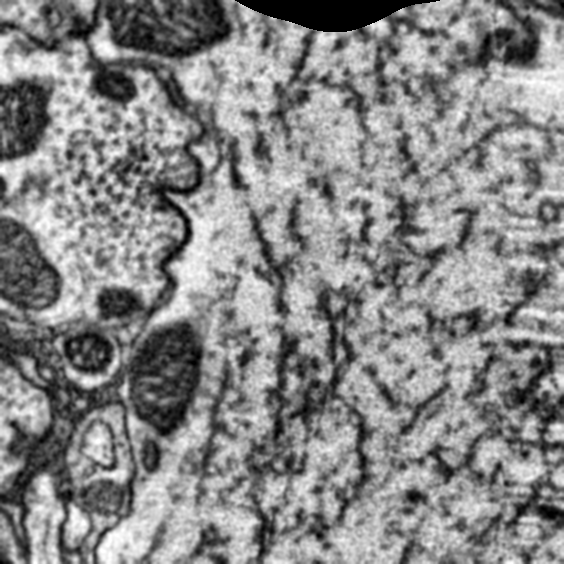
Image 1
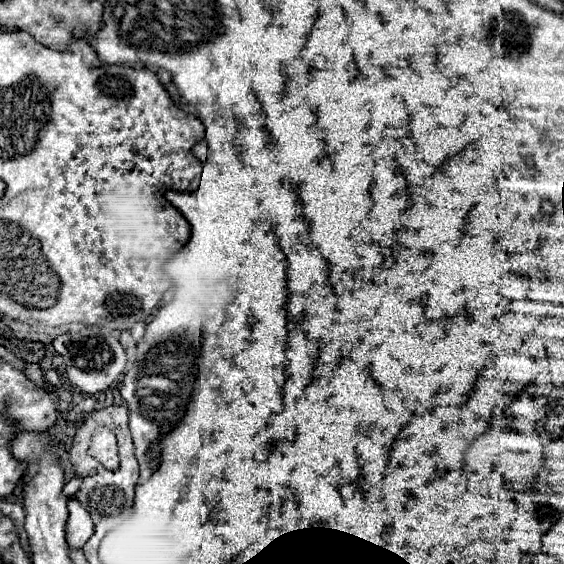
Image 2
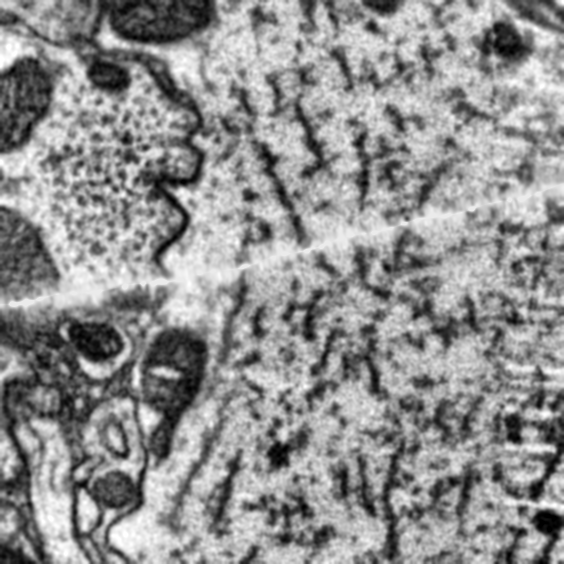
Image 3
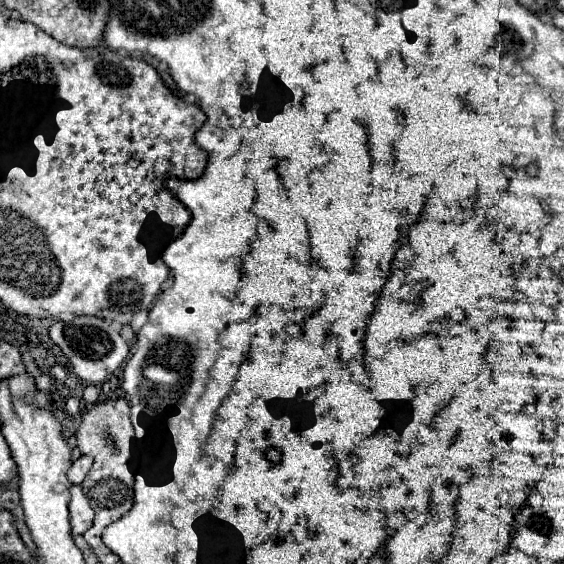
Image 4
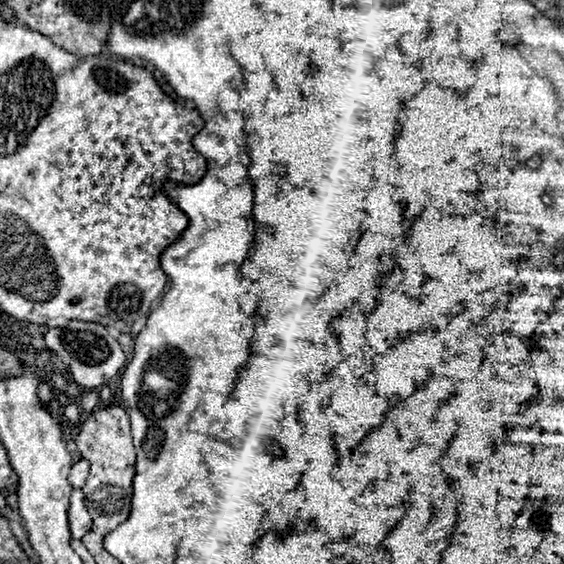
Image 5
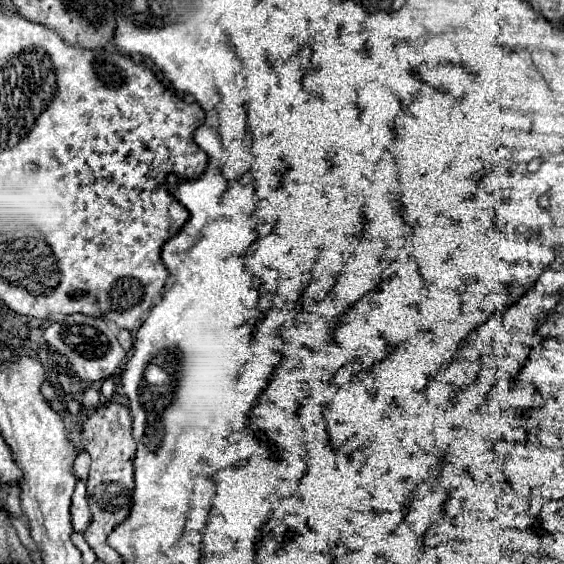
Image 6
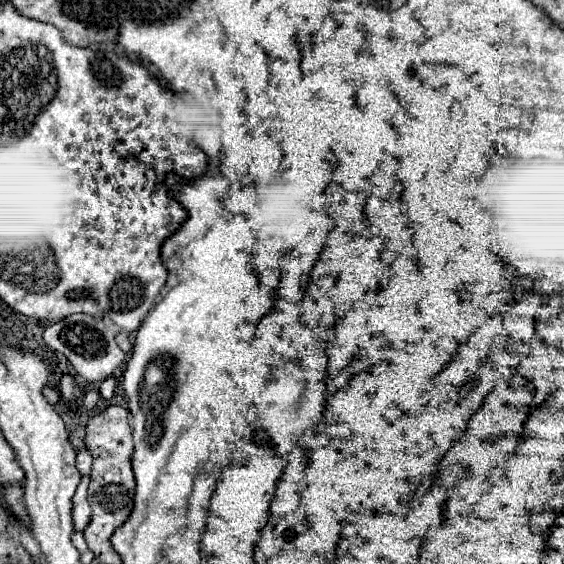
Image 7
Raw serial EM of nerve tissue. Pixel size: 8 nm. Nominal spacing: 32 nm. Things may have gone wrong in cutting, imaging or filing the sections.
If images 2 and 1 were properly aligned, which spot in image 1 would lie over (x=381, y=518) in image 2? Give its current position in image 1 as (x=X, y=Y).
(x=384, y=519)

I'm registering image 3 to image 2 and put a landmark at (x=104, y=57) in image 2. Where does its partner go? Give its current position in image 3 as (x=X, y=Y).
(x=99, y=47)

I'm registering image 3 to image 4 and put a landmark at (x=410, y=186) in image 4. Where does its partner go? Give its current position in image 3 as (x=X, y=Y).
(x=404, y=187)

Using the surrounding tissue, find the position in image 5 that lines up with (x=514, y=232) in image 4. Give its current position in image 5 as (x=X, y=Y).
(x=515, y=227)

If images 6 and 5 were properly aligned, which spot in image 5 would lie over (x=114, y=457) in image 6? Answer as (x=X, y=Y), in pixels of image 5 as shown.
(x=113, y=462)

